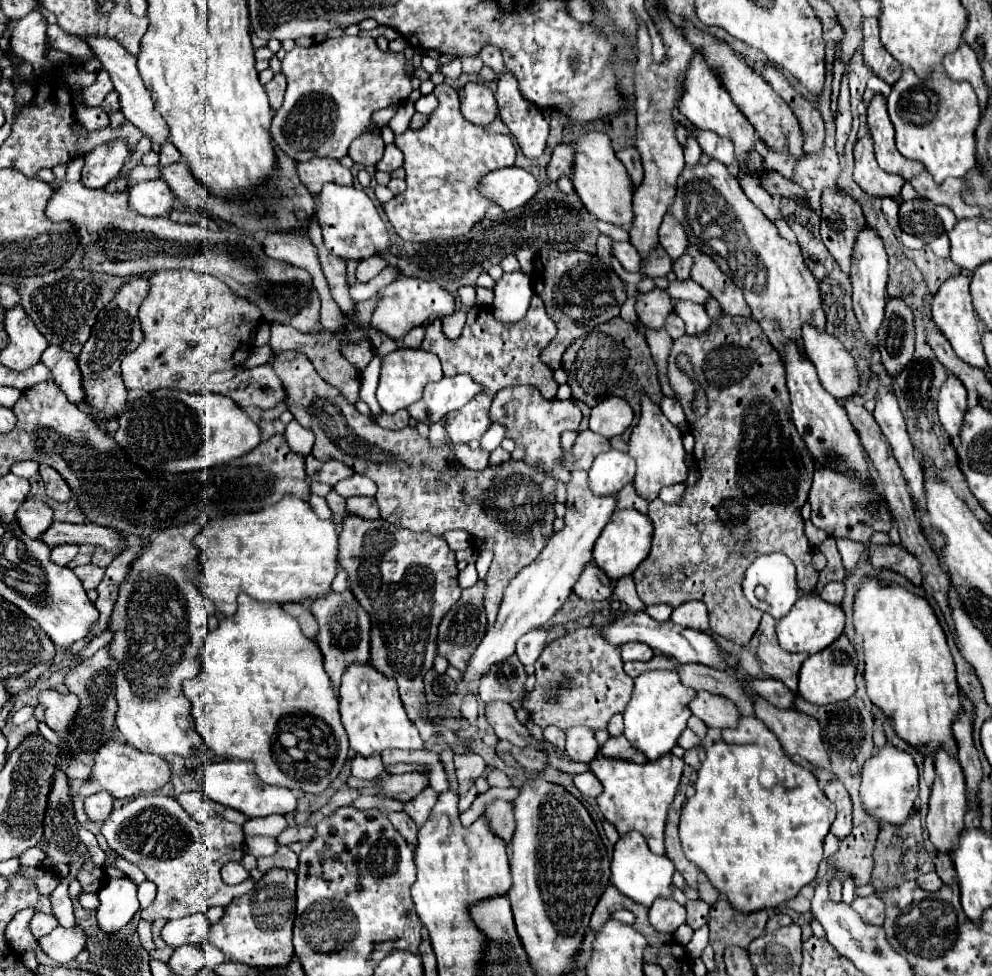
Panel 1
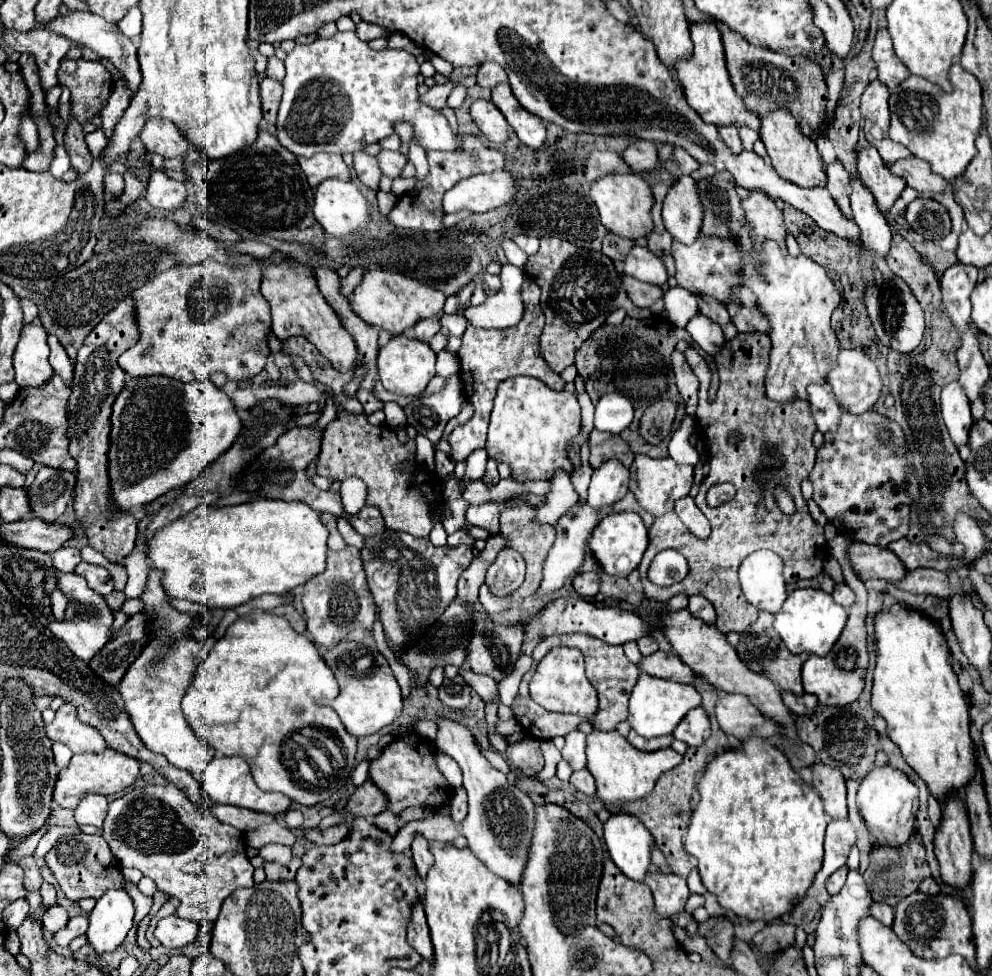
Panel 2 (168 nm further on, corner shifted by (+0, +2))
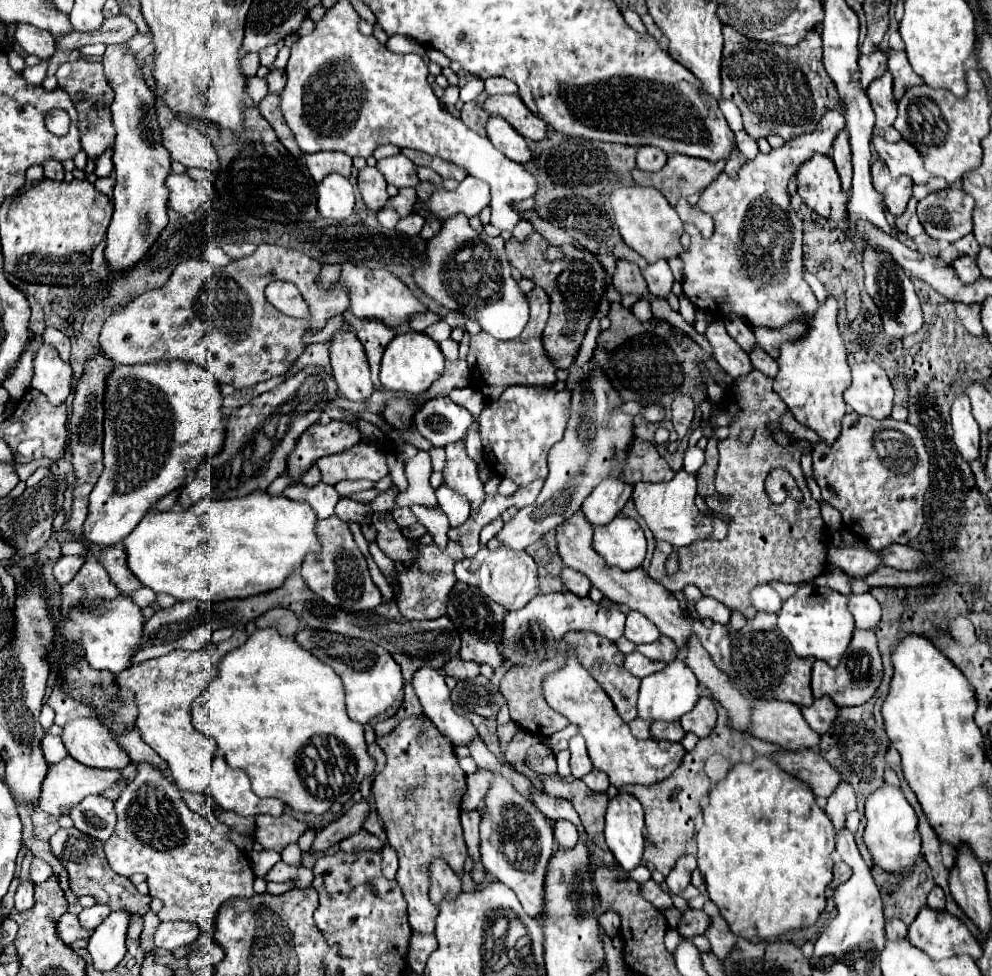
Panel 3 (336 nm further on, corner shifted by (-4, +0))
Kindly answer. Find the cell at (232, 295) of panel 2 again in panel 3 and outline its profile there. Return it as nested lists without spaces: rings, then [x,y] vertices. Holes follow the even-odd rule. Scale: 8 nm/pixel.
[[[260,244],[252,256],[242,258],[242,260],[234,260],[234,262],[230,262],[228,266],[220,266],[220,268],[214,268],[214,266],[210,266],[210,264],[204,262],[204,260],[188,260],[188,262],[182,262],[180,266],[176,266],[176,270],[172,272],[170,280],[168,280],[162,288],[150,290],[150,292],[138,296],[138,298],[132,300],[126,308],[114,312],[114,314],[104,322],[104,328],[102,328],[102,334],[100,334],[102,352],[104,352],[114,364],[144,364],[144,362],[156,362],[156,360],[182,358],[182,360],[190,360],[190,362],[200,364],[200,366],[202,366],[204,370],[208,370],[208,372],[216,378],[216,382],[220,382],[220,384],[232,384],[232,386],[238,388],[238,390],[240,390],[240,388],[252,388],[252,386],[256,386],[258,382],[264,382],[264,380],[270,380],[270,378],[276,378],[276,376],[284,376],[284,374],[292,368],[292,364],[296,362],[296,358],[298,358],[298,356],[304,352],[304,348],[306,348],[306,344],[304,344],[304,340],[302,340],[302,338],[304,338],[304,332],[308,332],[308,330],[318,332],[318,330],[322,330],[322,328],[326,326],[326,322],[328,322],[332,316],[342,314],[342,312],[348,310],[348,304],[350,304],[348,294],[346,294],[340,286],[336,286],[336,288],[330,290],[330,292],[322,292],[322,290],[316,286],[318,274],[320,274],[320,262],[312,260],[310,256],[306,256],[306,254],[302,254],[302,252],[288,250],[288,248],[282,248],[282,246],[270,246],[270,244]],[[274,280],[288,280],[288,282],[296,284],[302,294],[306,294],[306,302],[308,302],[308,310],[310,310],[310,316],[308,316],[308,318],[300,318],[300,320],[298,320],[298,318],[288,318],[288,316],[280,314],[276,308],[272,308],[270,302],[266,302],[266,298],[264,298],[264,288],[266,288],[270,282],[274,282]]]

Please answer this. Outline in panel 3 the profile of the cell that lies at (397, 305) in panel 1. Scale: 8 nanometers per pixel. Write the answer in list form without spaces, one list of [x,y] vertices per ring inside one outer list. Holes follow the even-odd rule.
[[[342,264],[340,282],[346,286],[350,296],[350,310],[358,318],[382,318],[388,326],[398,328],[406,326],[410,314],[424,312],[426,308],[416,300],[416,296],[406,288],[402,280],[398,280],[388,270],[372,270],[372,268],[360,268],[354,264]]]

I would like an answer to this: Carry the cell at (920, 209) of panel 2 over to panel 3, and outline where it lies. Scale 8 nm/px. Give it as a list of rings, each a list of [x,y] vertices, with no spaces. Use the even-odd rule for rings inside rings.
[[[948,186],[940,192],[928,194],[926,198],[920,200],[918,204],[918,218],[924,230],[934,238],[934,240],[946,240],[946,242],[956,242],[964,238],[966,234],[972,232],[972,196],[964,194],[962,186]]]

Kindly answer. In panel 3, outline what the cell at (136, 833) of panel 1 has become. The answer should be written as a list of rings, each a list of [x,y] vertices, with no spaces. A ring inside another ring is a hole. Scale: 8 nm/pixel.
[[[148,762],[136,764],[136,770],[138,770],[136,778],[128,782],[120,798],[114,802],[118,824],[116,824],[112,838],[104,844],[108,866],[116,874],[126,876],[126,878],[130,878],[136,872],[146,874],[150,896],[160,898],[164,902],[164,908],[158,912],[160,920],[186,920],[186,922],[198,924],[202,932],[212,932],[216,914],[222,904],[236,900],[236,898],[250,898],[254,894],[252,890],[254,872],[250,868],[250,862],[228,840],[230,828],[226,824],[220,824],[214,818],[206,818],[206,816],[192,812],[184,804],[180,790],[164,778],[162,770],[154,768]]]

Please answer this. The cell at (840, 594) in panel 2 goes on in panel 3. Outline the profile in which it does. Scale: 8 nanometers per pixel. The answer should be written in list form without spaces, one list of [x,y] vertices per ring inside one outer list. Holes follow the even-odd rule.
[[[852,594],[848,606],[856,620],[856,628],[874,630],[878,626],[882,618],[882,610],[878,600],[872,594]]]

